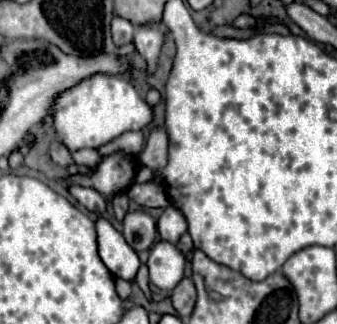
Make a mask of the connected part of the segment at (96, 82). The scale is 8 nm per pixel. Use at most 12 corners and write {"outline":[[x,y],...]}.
{"outline":[[95,73],[55,95],[57,139],[97,149],[151,121],[117,75]]}

